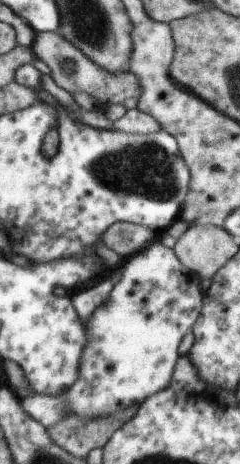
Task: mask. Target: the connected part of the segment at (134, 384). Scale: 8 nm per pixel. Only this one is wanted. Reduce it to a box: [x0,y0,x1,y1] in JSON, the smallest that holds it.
[20,242,203,429]

